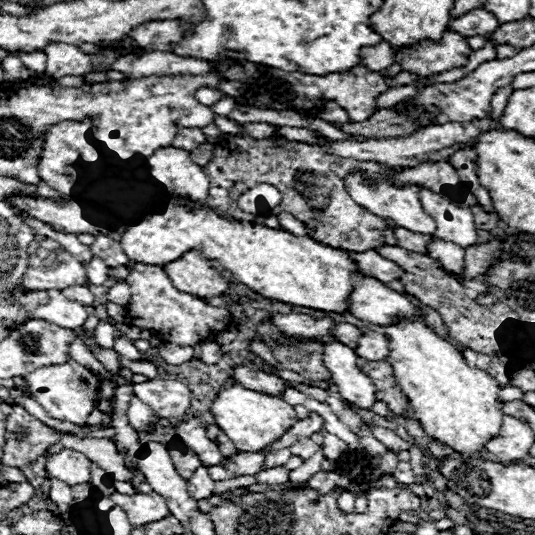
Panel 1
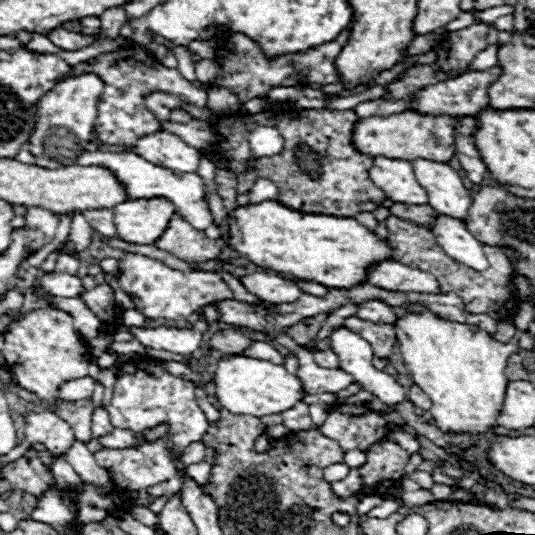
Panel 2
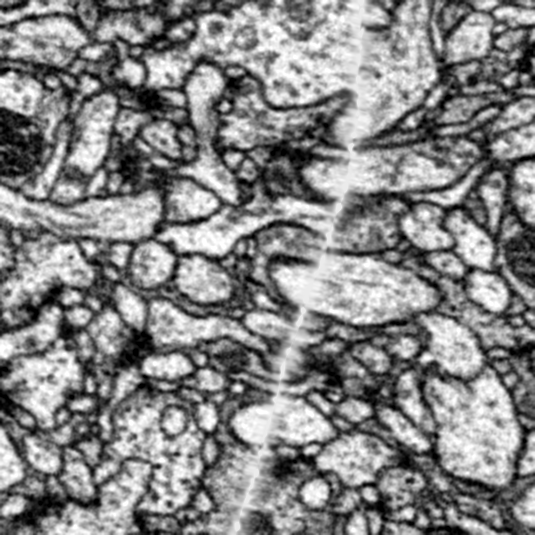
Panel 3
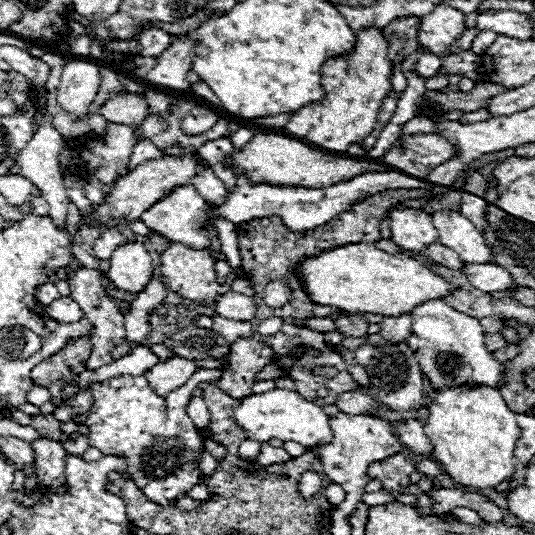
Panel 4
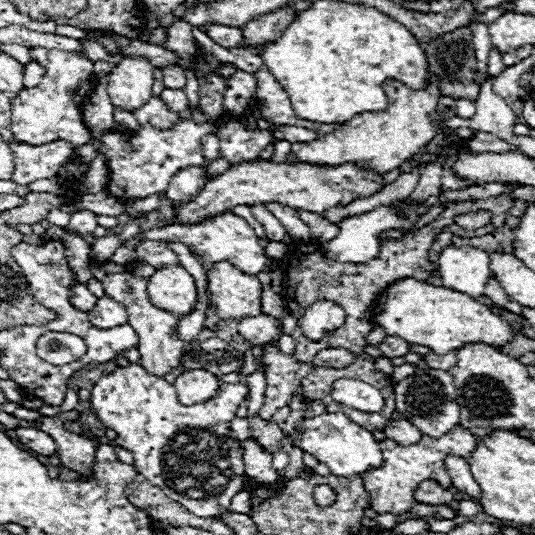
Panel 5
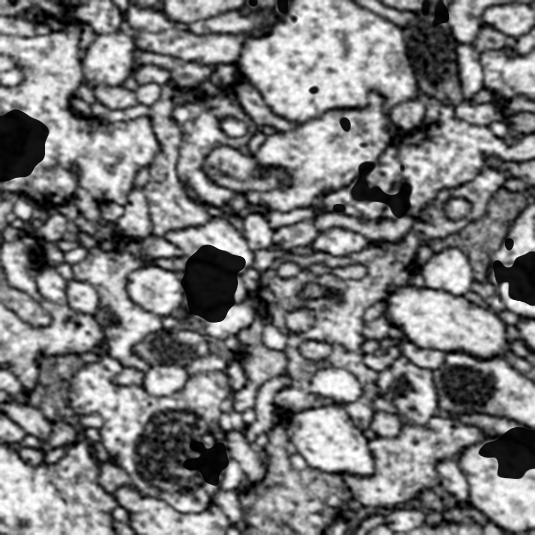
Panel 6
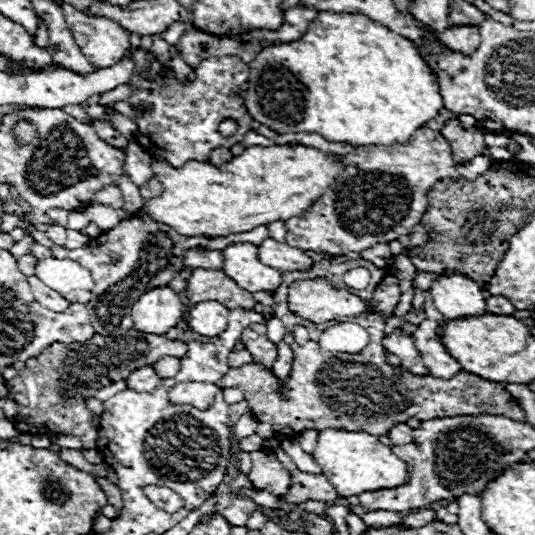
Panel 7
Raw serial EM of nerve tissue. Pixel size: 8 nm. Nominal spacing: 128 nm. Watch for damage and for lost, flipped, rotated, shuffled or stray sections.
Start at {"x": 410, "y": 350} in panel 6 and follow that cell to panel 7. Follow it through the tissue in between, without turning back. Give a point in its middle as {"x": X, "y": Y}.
{"x": 441, "y": 365}

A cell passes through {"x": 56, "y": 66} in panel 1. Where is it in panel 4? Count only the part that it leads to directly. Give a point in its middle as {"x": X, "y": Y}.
{"x": 38, "y": 161}

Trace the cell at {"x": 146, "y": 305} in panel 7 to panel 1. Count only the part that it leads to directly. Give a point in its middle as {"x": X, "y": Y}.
{"x": 290, "y": 269}

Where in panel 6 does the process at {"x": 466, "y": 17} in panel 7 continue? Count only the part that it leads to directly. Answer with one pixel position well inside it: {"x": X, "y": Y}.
{"x": 488, "y": 39}

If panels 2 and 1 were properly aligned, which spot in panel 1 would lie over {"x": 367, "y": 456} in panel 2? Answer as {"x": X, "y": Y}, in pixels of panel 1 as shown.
{"x": 372, "y": 494}

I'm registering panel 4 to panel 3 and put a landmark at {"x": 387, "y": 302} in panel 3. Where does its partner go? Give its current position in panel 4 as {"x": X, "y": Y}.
{"x": 369, "y": 285}

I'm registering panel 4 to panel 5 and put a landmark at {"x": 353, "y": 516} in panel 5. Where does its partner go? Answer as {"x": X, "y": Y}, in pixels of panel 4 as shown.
{"x": 322, "y": 497}

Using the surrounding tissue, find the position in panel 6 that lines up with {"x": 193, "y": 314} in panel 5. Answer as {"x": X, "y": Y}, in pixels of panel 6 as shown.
{"x": 171, "y": 306}

